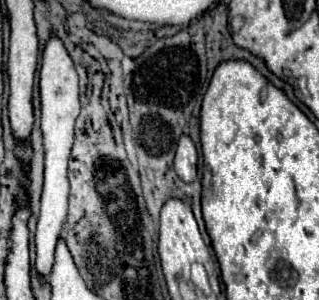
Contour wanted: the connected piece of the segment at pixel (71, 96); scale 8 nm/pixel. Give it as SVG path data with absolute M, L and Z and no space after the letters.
M51 39L43 49L43 63L41 63L41 131L43 131L43 145L45 145L45 185L41 195L41 213L35 231L37 243L37 259L35 267L41 275L49 275L53 267L53 253L57 239L61 237L63 221L67 217L67 195L69 195L69 181L67 181L67 159L73 145L73 125L79 115L79 89L77 89L77 73L69 53L65 51L61 39Z

